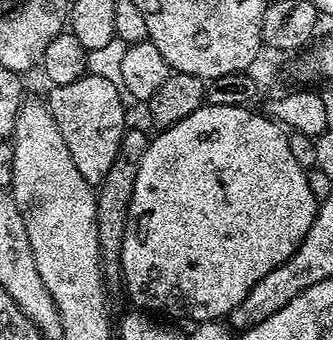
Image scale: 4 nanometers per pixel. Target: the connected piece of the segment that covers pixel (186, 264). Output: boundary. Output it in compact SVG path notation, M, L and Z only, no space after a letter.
M204 103L197 111L193 111L193 115L189 115L189 119L181 119L181 123L156 132L156 137L150 138L145 155L141 159L141 171L137 171L137 187L133 187L125 243L121 251L122 288L127 289L128 299L135 304L132 306L142 307L147 311L164 309L175 317L192 317L192 322L195 323L226 318L227 314L233 311L233 307L237 307L237 303L241 303L241 299L249 295L249 291L258 281L265 279L269 271L291 258L293 251L305 239L309 227L313 227L317 202L310 190L305 170L293 159L289 147L290 136L279 122L271 120L262 112L254 113L253 110L254 108L241 105L217 107Z

